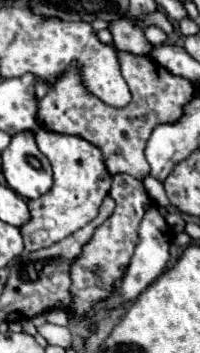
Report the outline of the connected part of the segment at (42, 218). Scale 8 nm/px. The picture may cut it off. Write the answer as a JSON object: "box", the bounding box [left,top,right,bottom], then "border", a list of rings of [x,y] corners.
{"box":[22,129,112,251],"border":[[[46,129],[36,131],[36,141],[40,151],[52,163],[54,185],[46,195],[28,201],[30,219],[26,221],[26,225],[22,225],[26,251],[48,247],[90,223],[98,215],[102,199],[108,195],[112,187],[112,175],[106,169],[106,159],[102,157],[102,151],[96,145],[90,145],[82,137],[60,135]]]}

